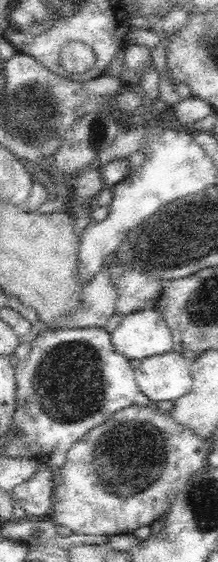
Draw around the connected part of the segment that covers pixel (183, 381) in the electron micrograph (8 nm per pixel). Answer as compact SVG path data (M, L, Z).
M173 350L165 352L165 354L153 355L141 359L139 367L134 368L136 383L141 392L153 400L154 403L161 402L161 400L174 402L180 396L187 394L192 387L191 363L192 360Z

